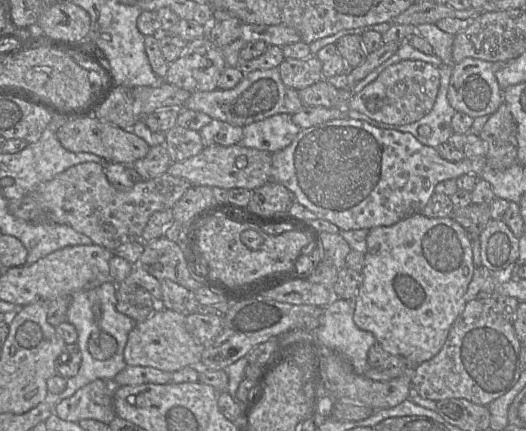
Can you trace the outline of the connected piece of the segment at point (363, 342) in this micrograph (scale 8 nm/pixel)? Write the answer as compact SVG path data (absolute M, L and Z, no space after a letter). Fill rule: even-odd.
M333 298L324 308L321 324L314 331L314 337L326 351L344 356L358 375L364 375L368 368L369 349L377 342L370 332L361 330L353 320L355 300Z

